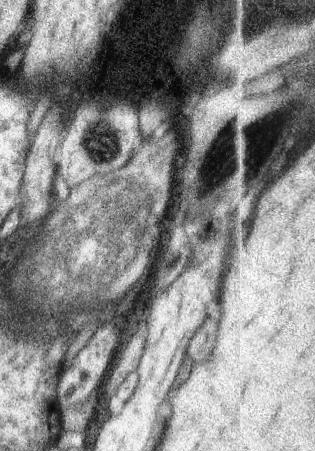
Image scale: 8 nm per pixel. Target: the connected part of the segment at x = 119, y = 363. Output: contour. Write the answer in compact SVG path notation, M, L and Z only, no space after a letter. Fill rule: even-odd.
M138 330L138 334L134 334L126 342L126 346L114 355L114 360L110 364L110 370L108 370L108 378L100 386L100 392L104 394L106 400L110 400L117 393L122 382L127 379L127 376L137 370L138 361L144 352L144 344L145 340L141 338L141 332Z

